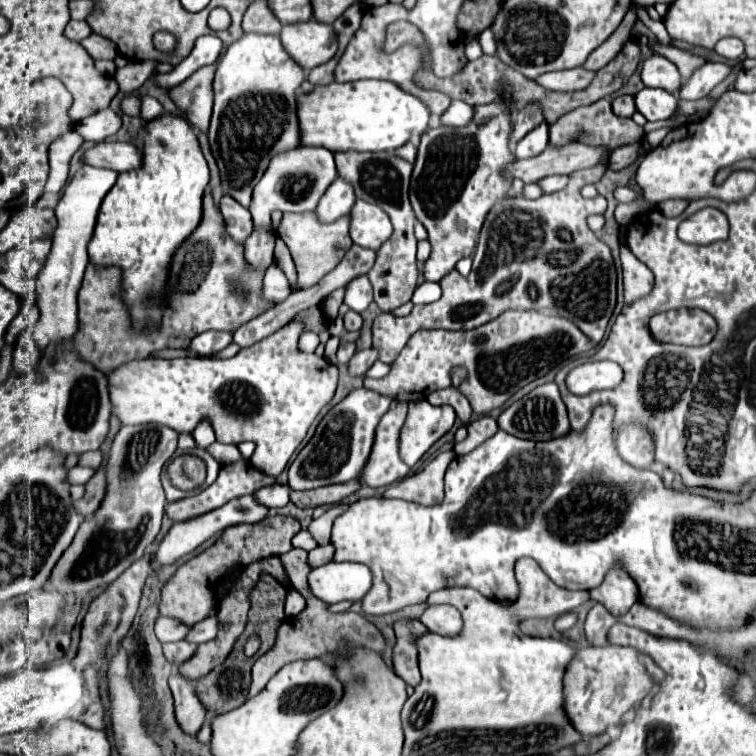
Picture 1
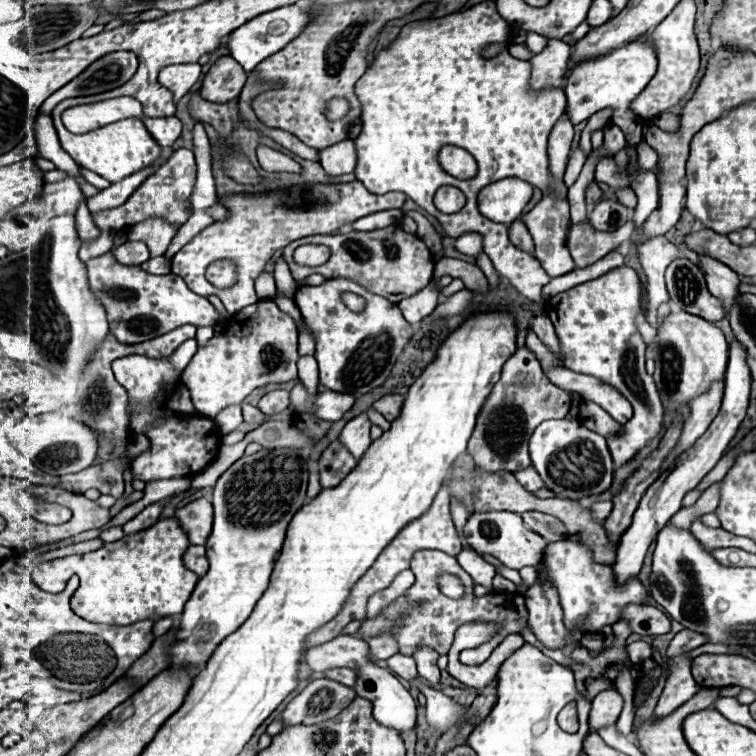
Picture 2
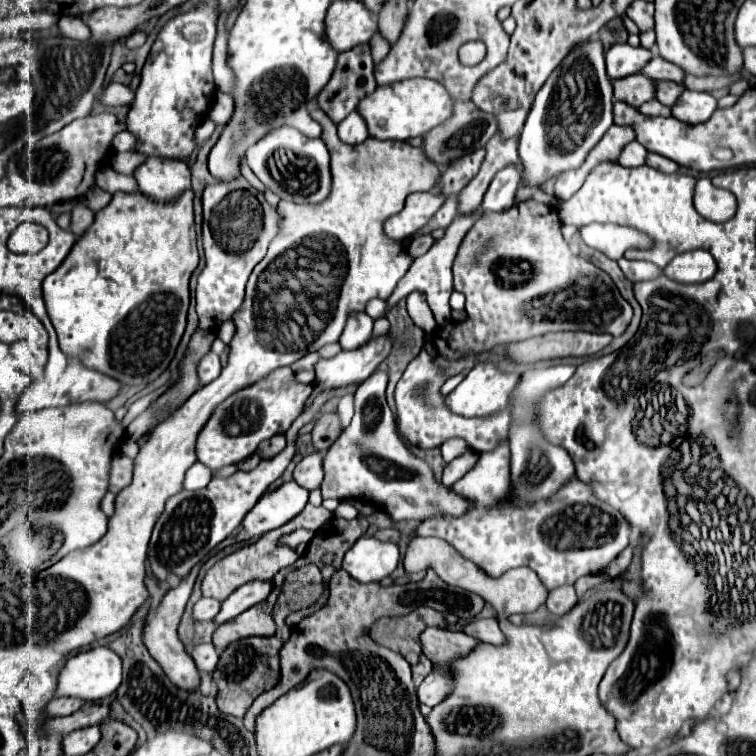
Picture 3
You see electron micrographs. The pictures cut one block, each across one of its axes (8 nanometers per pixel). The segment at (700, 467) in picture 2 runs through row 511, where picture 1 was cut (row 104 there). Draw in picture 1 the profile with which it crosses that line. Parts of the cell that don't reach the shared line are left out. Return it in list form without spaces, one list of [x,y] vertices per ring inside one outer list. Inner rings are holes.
[[[642,88],[636,96],[636,108],[648,122],[668,120],[678,108],[678,98],[666,90]]]

